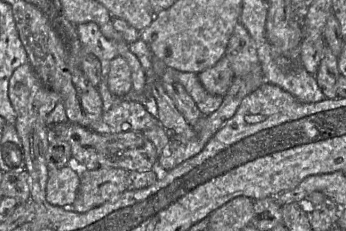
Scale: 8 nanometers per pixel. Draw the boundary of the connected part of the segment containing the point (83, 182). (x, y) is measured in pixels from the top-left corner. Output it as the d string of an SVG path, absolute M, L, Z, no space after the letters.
M100 167L80 170L80 184L71 208L85 213L118 196L126 190L128 171L122 168Z

